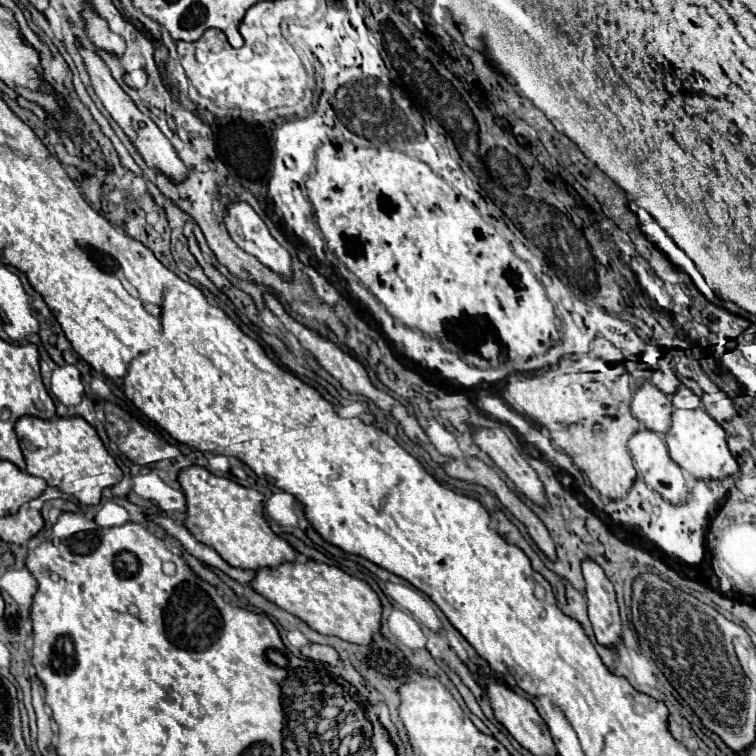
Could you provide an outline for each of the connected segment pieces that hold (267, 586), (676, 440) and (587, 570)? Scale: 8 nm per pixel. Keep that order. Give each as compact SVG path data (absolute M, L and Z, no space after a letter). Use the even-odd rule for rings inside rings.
M309 560L307 564L287 562L277 568L263 568L257 570L257 578L251 586L269 602L299 616L319 634L337 636L353 644L371 644L373 634L381 628L383 608L375 590L365 580L349 576L329 564Z
M705 408L693 410L675 410L673 424L669 432L665 432L665 442L669 446L671 458L695 478L725 478L737 474L737 462L727 448L727 434L725 430L705 412Z
M585 558L581 562L583 580L585 580L585 598L589 606L589 620L599 644L617 646L621 638L621 620L615 600L615 590L611 580L605 576L601 566Z

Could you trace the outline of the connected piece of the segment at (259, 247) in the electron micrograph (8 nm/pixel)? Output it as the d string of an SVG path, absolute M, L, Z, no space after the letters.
M235 200L225 208L223 218L229 236L239 248L259 258L265 266L279 272L283 278L291 278L291 256L289 252L269 234L259 214L245 202Z

